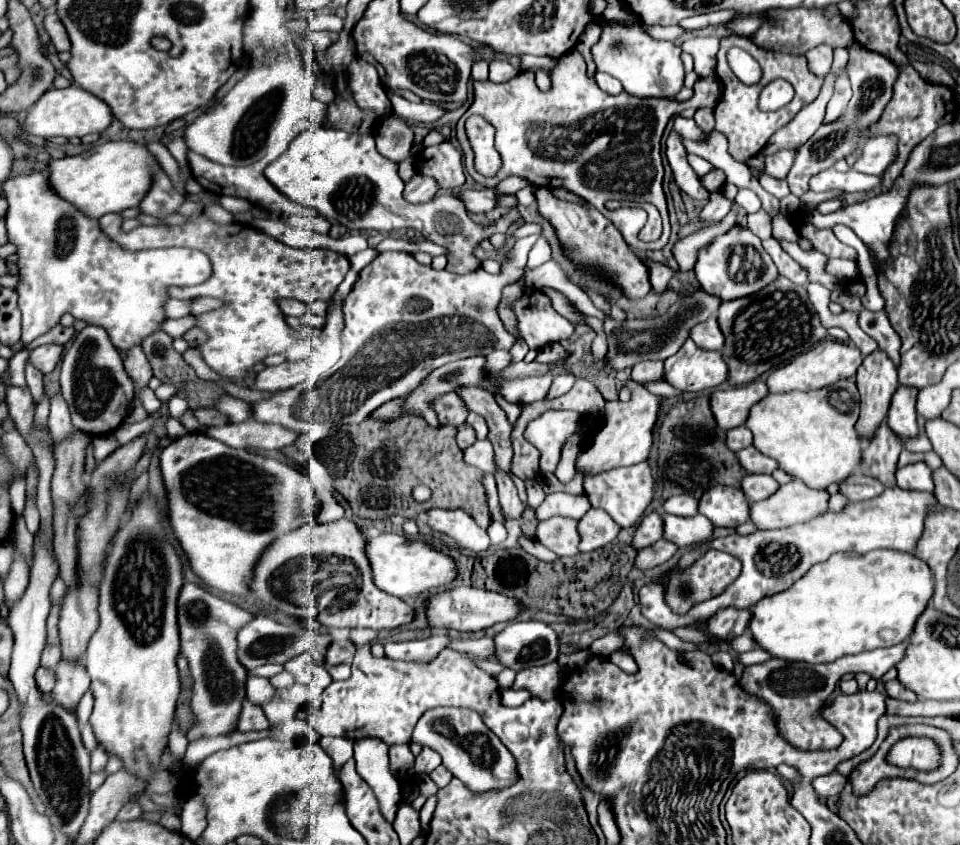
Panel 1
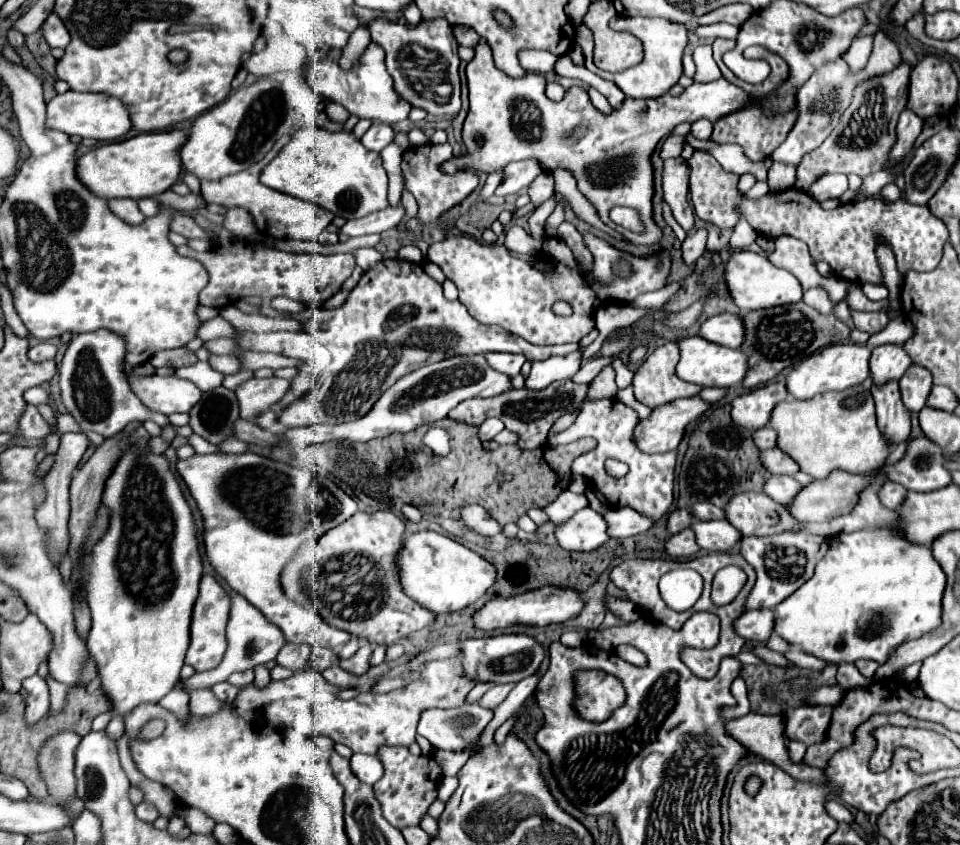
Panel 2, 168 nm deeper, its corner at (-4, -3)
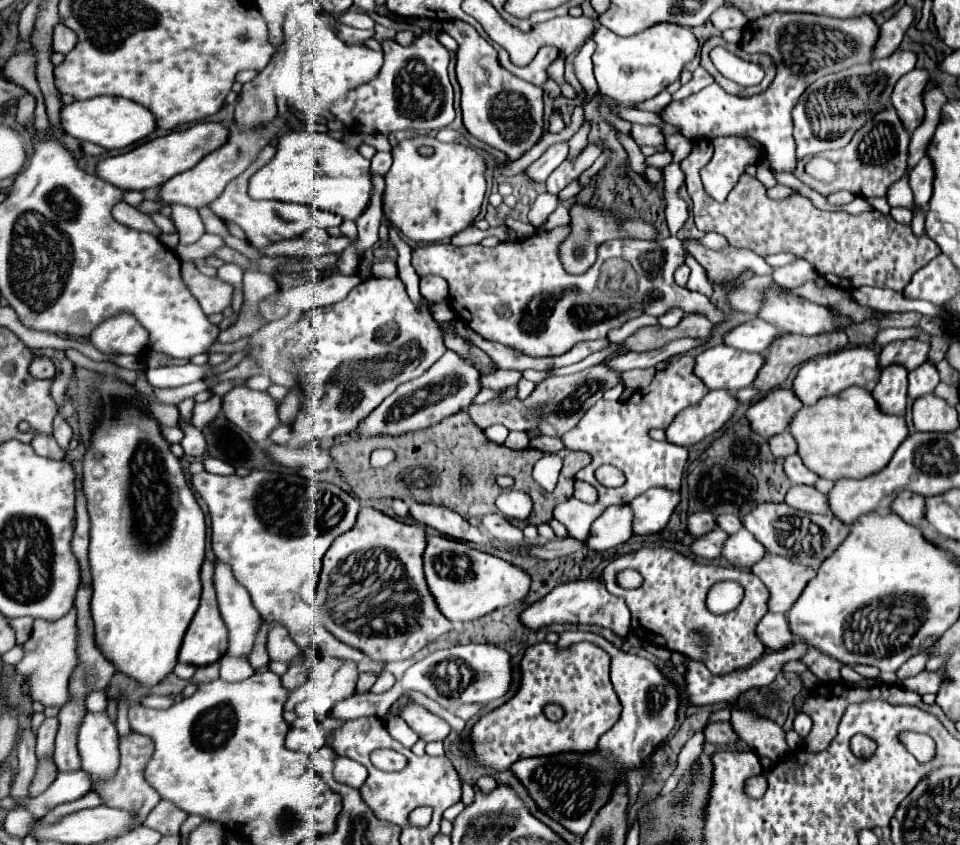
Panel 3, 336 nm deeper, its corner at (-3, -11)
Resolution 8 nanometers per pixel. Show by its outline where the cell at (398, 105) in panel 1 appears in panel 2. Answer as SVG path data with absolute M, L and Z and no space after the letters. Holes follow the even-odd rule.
M370 43L364 57L362 57L362 65L352 69L352 71L342 71L342 67L338 65L340 53L342 53L340 49L328 49L328 55L324 59L314 61L310 65L308 83L316 93L324 95L330 101L338 101L350 113L354 113L354 115L358 115L362 119L374 119L374 121L388 123L388 125L394 125L398 121L408 119L412 105L404 103L396 95L394 81L388 75L388 71L384 69L384 51L382 51L382 47Z

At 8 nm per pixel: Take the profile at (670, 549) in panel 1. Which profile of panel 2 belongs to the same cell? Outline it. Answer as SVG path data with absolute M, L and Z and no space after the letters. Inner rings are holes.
M684 529L684 531L676 533L676 535L672 535L666 541L664 551L670 557L690 557L690 555L694 555L698 551L698 545L694 541L694 533L688 531L688 529Z

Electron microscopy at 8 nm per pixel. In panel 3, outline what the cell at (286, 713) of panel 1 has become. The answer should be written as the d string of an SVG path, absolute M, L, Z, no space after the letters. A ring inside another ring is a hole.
M261 621L260 629L257 633L254 648L250 654L248 660L256 671L258 668L265 666L269 663L269 656L266 650L267 633L269 631L269 625L266 621Z

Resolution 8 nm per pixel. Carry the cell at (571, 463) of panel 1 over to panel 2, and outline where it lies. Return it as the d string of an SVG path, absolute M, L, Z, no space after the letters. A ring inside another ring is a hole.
M584 507L584 509L580 509L580 511L576 511L568 521L556 525L554 537L556 537L558 545L560 545L564 551L594 551L594 549L598 549L600 545L604 545L604 543L608 541L606 521L604 521L602 515L596 513L594 509Z

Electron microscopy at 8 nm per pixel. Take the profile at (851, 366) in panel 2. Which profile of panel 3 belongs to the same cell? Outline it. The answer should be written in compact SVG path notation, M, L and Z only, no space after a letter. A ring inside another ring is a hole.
M851 347L851 349L841 349L837 353L807 361L799 369L793 381L793 391L803 405L815 405L821 397L839 393L851 385L859 385L867 391L873 391L879 381L879 375L881 375L881 367L879 367L877 351L873 347Z

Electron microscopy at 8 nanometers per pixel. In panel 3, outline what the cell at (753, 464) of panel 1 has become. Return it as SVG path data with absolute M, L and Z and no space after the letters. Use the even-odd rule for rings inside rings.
M789 455L785 459L785 473L787 477L797 485L797 483L803 483L803 485L815 485L819 481L819 475L815 475L811 469L807 469L803 465L803 461L799 459L799 455Z

